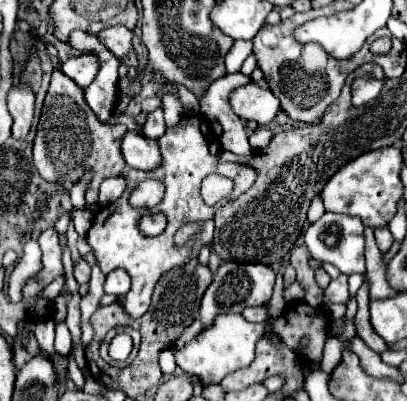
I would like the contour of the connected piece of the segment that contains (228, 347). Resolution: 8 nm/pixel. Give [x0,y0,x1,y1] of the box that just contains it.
[176,313,268,385]

